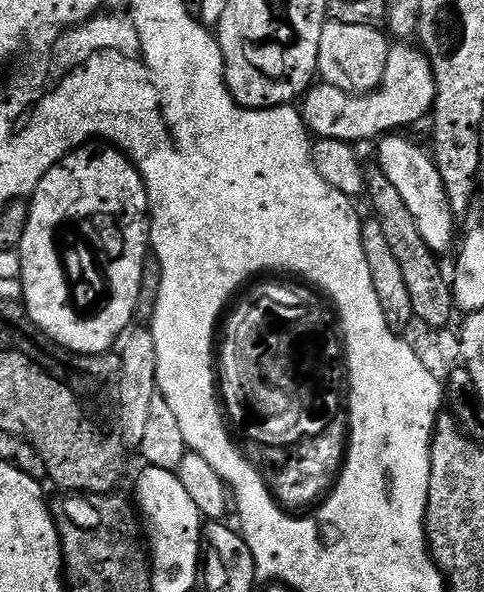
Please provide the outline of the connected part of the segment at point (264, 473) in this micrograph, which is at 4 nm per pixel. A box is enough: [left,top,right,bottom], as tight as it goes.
[242,426,346,513]

